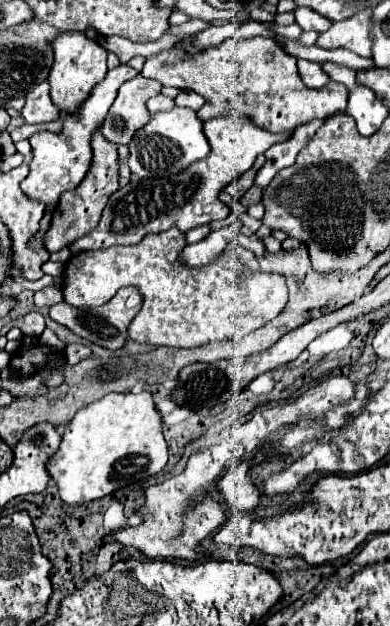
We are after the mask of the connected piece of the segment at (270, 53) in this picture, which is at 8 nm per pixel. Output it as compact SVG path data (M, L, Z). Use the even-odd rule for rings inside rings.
M264 36L246 40L228 38L216 48L186 58L180 50L166 50L150 56L142 68L142 76L156 78L164 86L176 86L180 90L192 90L204 96L206 104L198 110L202 120L230 114L230 116L252 116L252 120L272 134L294 132L302 124L316 118L326 118L336 112L344 112L348 90L330 82L326 88L310 90L298 76L296 58L284 52L284 48Z

